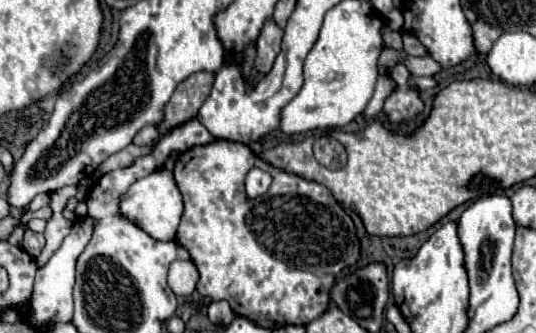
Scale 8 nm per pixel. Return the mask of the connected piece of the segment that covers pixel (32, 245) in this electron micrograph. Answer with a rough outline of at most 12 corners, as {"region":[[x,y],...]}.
{"region":[[26,230],[22,248],[38,256],[44,248],[44,234]]}

